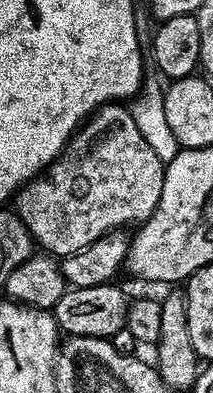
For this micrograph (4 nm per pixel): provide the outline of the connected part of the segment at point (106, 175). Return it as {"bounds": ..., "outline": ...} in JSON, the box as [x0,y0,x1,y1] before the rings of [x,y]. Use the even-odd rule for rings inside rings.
{"bounds":[16,101,166,255],"outline":[[[117,101],[107,102],[75,130],[61,155],[18,191],[16,213],[47,255],[76,255],[106,233],[126,228],[129,222],[141,224],[153,216],[160,204],[165,179],[166,171],[160,156],[156,156],[148,140],[140,136],[140,128],[136,128],[136,120],[132,120],[129,109]]]}

